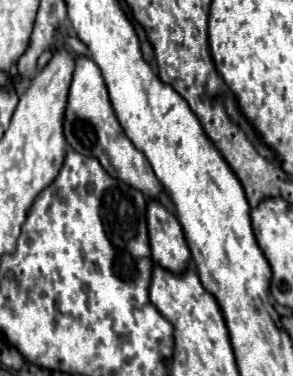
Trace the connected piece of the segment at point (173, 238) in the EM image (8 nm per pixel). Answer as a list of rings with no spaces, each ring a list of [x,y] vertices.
[[[148,200],[148,238],[156,264],[172,272],[188,268],[190,252],[180,222],[160,200]]]

